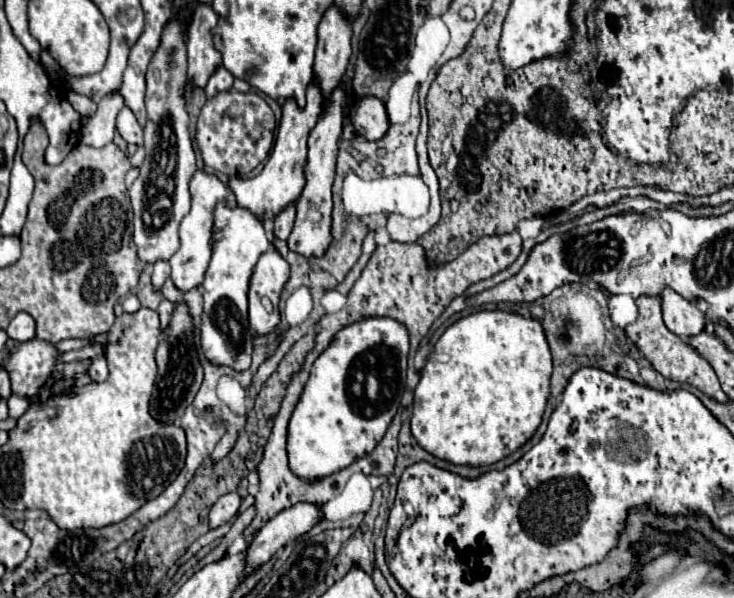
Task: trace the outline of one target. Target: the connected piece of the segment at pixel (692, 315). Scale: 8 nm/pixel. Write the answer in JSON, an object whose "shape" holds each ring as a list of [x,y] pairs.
{"shape":[[[664,288],[660,292],[660,308],[664,324],[670,332],[676,336],[694,336],[704,328],[704,316],[682,296],[678,296],[674,290]]]}

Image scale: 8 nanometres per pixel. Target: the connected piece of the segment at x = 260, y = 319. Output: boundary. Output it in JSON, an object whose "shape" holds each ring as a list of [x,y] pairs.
{"shape":[[[274,246],[260,256],[248,288],[248,318],[254,332],[266,334],[276,328],[280,318],[278,296],[288,274],[290,266]]]}

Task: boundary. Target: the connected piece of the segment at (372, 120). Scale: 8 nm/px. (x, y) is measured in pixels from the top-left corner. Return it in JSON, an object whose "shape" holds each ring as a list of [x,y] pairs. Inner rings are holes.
{"shape":[[[376,96],[360,98],[352,108],[352,128],[366,140],[380,140],[390,126],[384,102]]]}

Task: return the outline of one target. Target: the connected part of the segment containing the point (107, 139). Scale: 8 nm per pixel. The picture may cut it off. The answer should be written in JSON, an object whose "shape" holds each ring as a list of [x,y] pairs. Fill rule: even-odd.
{"shape":[[[116,92],[110,96],[104,96],[98,102],[96,114],[90,118],[90,122],[82,128],[80,140],[92,148],[102,148],[112,142],[114,136],[114,124],[116,124],[116,114],[124,108],[122,96]]]}

